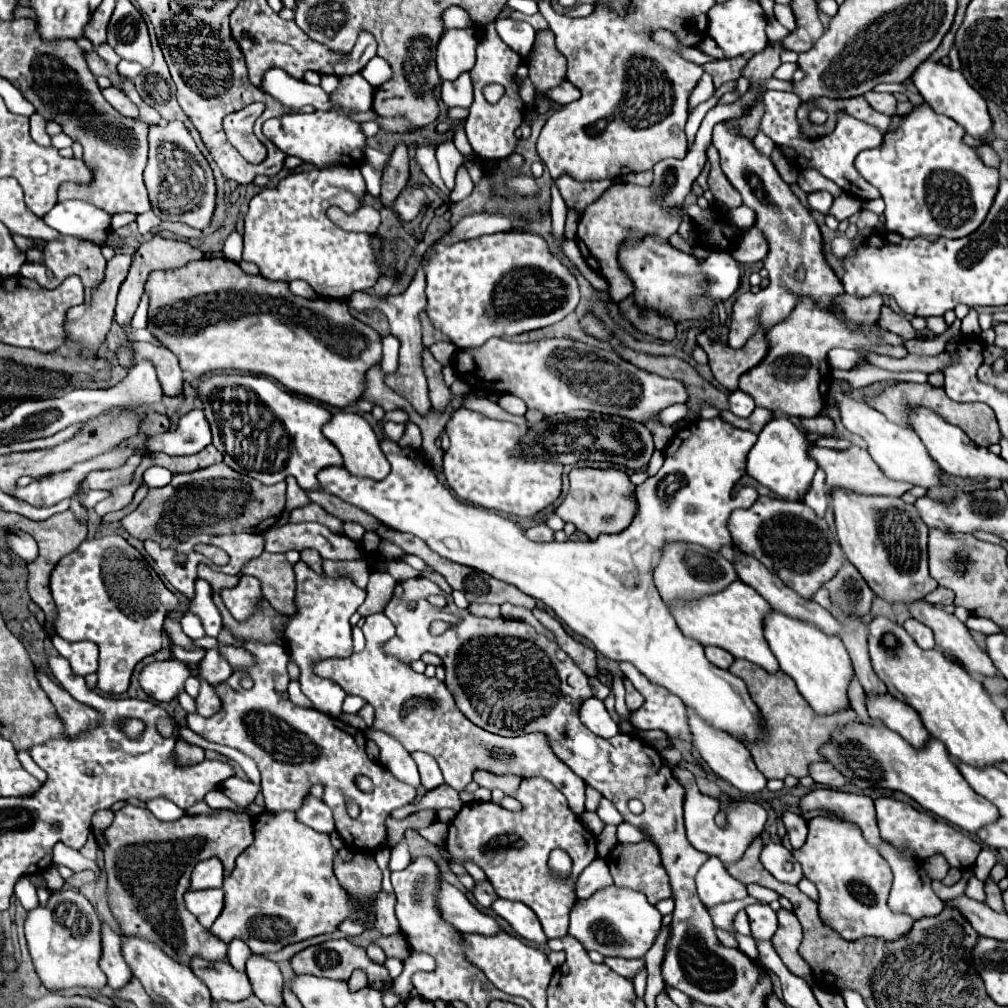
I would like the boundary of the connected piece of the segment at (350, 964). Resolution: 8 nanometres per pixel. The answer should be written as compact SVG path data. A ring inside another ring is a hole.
M330 939L330 941L324 941L320 945L312 945L312 947L306 947L302 949L300 953L296 953L292 959L290 959L290 965L294 969L296 975L302 975L302 973L310 973L310 975L316 975L316 977L330 977L330 979L348 979L352 975L354 969L364 969L366 975L368 975L368 983L372 987L378 987L384 991L384 1005L386 1007L394 1007L400 999L390 991L390 983L392 979L388 977L388 971L384 965L376 965L372 963L368 957L366 957L366 951L358 945L352 945L348 939Z

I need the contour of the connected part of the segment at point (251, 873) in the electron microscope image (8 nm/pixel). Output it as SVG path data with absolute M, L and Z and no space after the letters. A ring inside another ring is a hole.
M264 811L254 819L254 843L236 859L236 869L224 879L224 909L210 927L210 933L226 945L232 939L242 939L252 953L268 955L290 943L336 931L342 921L354 919L354 913L364 911L348 899L346 891L336 881L332 871L334 857L336 849L330 843L330 835L318 833L312 827L296 821L292 811Z

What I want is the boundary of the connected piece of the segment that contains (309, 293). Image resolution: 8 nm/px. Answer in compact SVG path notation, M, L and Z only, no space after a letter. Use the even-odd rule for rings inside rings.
M292 281L292 283L290 283L290 291L292 291L294 295L304 297L304 299L316 299L316 293L314 293L306 283L302 283L302 281Z

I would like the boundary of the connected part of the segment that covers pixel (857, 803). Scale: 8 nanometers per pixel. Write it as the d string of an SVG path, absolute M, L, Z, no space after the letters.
M826 787L812 789L804 797L800 797L800 811L802 813L826 811L832 817L850 821L862 831L862 837L876 849L884 843L892 845L890 841L880 837L880 829L878 829L878 823L876 823L874 801L866 795L844 793L844 791L826 789Z

